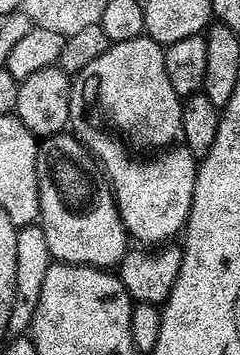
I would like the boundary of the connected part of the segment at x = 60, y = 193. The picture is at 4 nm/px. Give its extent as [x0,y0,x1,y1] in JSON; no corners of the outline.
[37,132,131,270]

